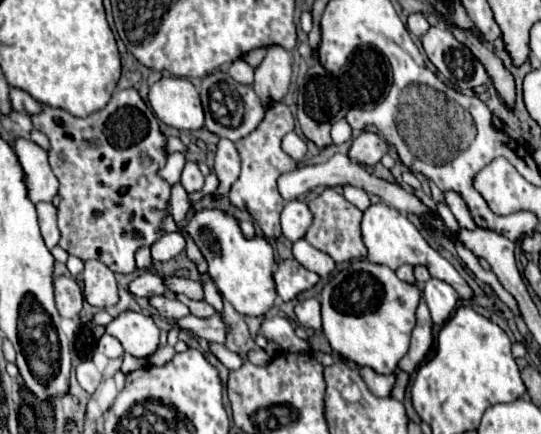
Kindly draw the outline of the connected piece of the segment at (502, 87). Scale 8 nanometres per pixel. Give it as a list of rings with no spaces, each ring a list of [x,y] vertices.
[[[452,31],[456,35],[456,39],[460,39],[460,43],[464,43],[472,55],[484,65],[488,77],[492,79],[502,103],[508,109],[514,109],[514,101],[516,101],[516,89],[514,89],[514,79],[510,75],[510,71],[506,71],[506,67],[502,65],[502,61],[492,53],[490,47],[482,45],[478,39],[472,39],[472,35],[468,35],[468,31]]]

